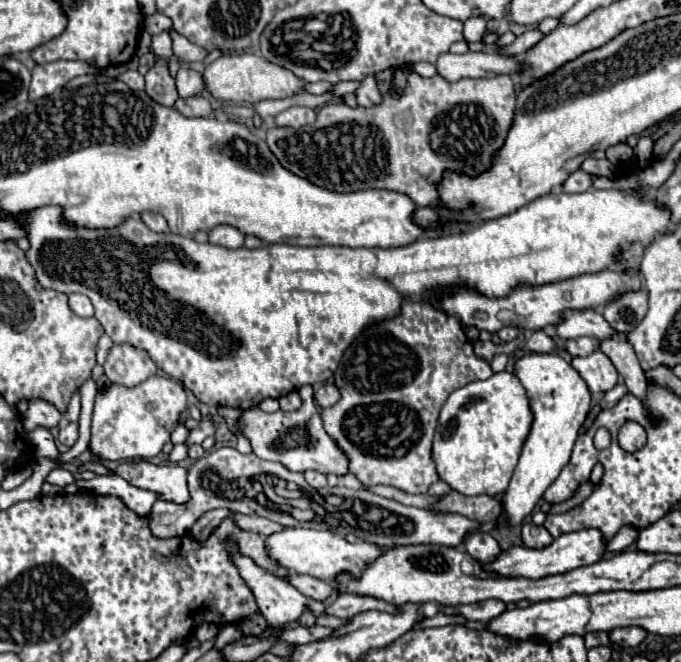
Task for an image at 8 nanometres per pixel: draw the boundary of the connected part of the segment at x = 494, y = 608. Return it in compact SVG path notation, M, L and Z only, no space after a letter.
M485 600L479 604L463 604L463 606L445 606L443 614L461 614L467 620L489 622L505 612L505 604L501 600Z

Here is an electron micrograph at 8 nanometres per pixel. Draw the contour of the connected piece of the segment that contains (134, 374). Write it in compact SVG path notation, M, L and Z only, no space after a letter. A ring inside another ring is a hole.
M129 344L113 346L103 368L105 368L105 376L113 384L121 384L127 388L141 384L157 370L155 362L145 352L139 352Z

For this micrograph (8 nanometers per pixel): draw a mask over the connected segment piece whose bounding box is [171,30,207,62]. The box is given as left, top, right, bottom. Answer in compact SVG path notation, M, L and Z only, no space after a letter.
M171 30L171 38L173 38L173 52L175 56L179 56L181 62L195 62L195 60L205 60L207 56L207 50L189 42L189 40L183 40L183 36L179 36L177 32Z

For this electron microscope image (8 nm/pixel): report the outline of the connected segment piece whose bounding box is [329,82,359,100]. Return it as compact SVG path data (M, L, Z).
M339 82L339 84L335 84L329 92L333 94L333 100L337 100L337 98L341 98L341 94L347 94L347 92L355 92L355 88L359 86L359 82Z

